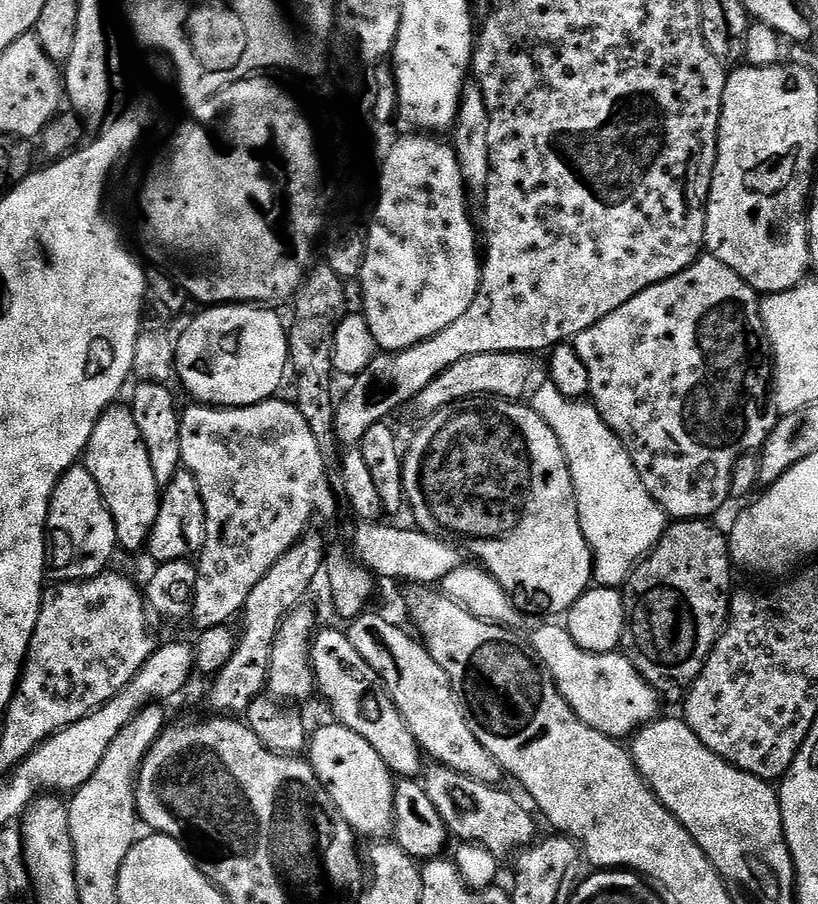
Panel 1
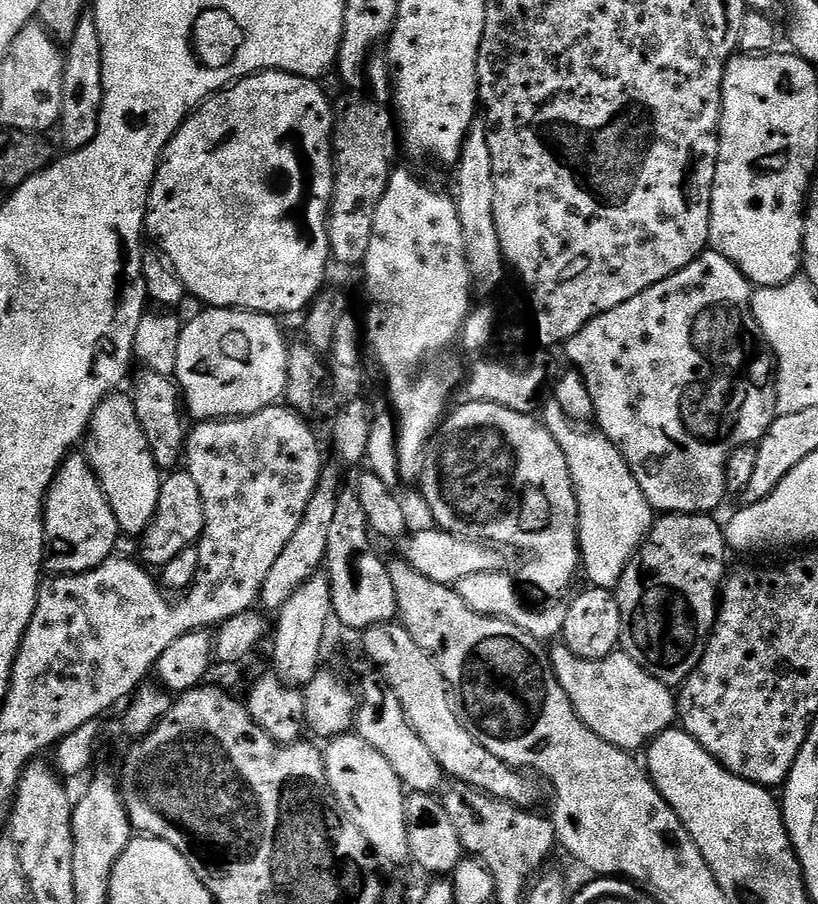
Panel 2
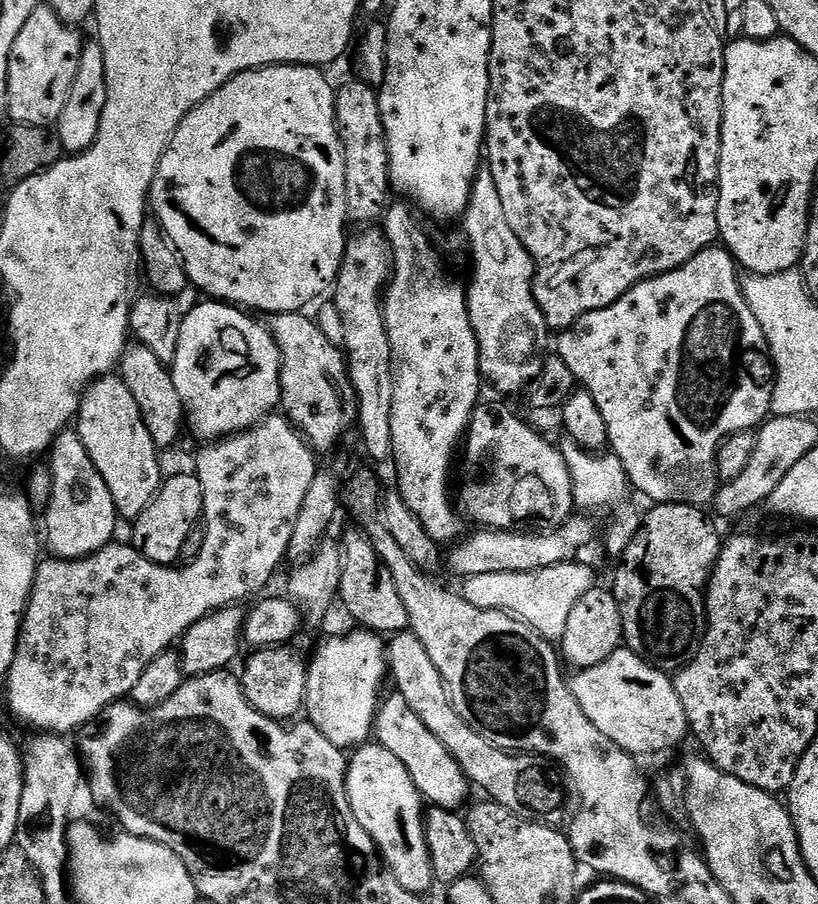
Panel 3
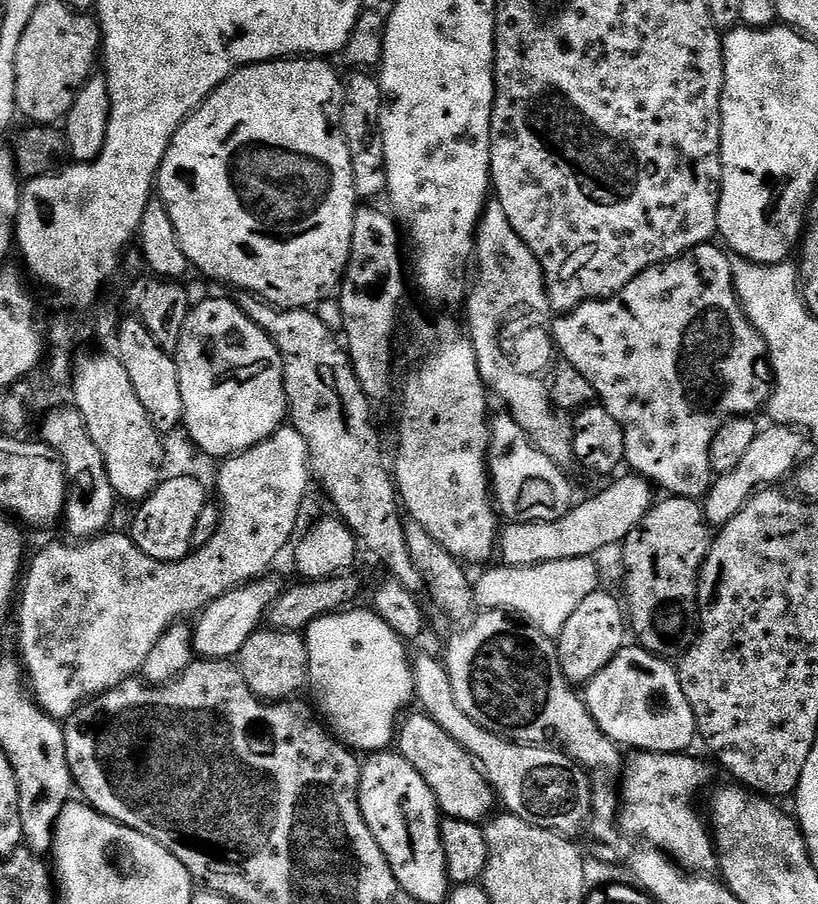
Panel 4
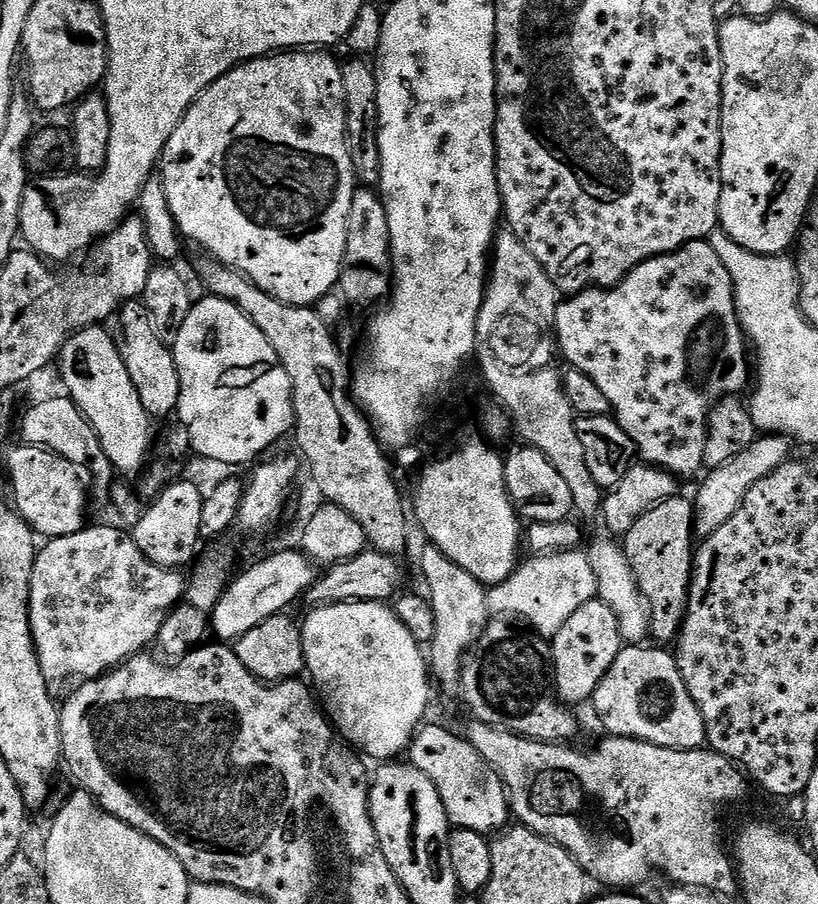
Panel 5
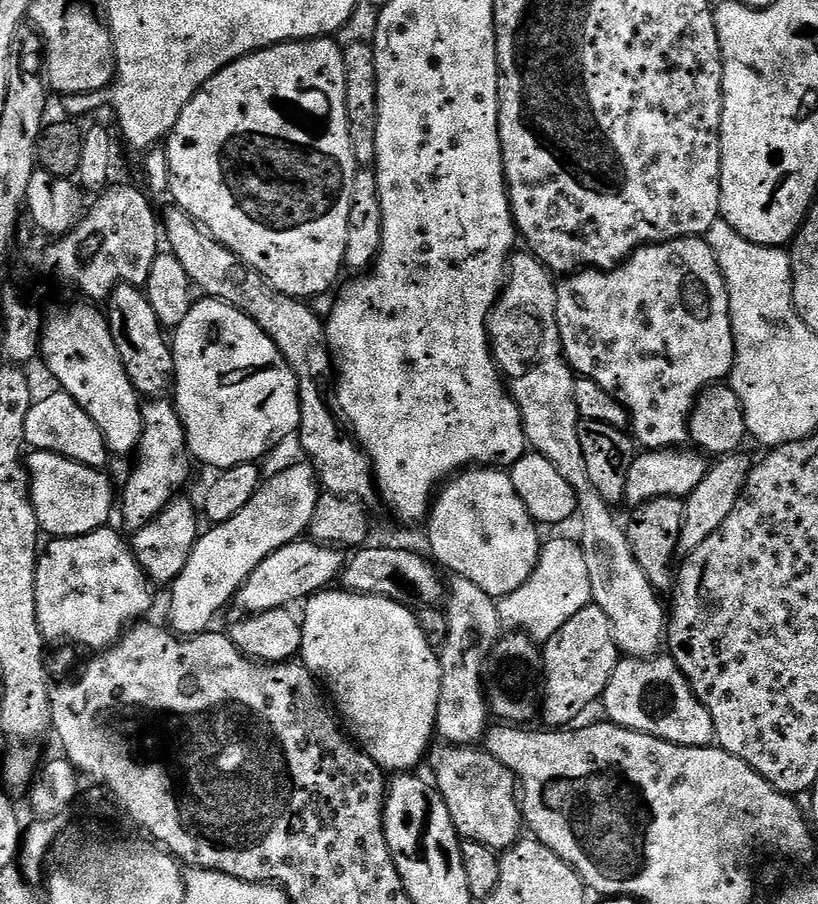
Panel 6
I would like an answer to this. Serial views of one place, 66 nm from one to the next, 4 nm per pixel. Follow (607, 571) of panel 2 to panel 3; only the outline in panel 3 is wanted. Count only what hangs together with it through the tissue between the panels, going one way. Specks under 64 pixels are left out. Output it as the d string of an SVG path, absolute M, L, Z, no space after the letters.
M574 442L565 443L561 443L559 449L572 479L572 498L575 507L588 514L609 512L612 515L612 525L608 528L608 552L613 558L619 558L623 556L626 546L630 546L642 519L641 513L636 513L636 508L632 505L631 496L634 496L634 489L628 483L626 470L616 456L587 452Z

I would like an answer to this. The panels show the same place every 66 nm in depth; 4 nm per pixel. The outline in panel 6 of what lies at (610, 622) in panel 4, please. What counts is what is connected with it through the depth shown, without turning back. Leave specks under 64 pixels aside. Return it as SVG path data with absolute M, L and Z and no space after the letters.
M593 603L578 610L578 614L574 614L574 618L570 618L570 622L566 622L562 630L558 630L558 634L554 634L542 644L542 720L544 716L545 722L548 723L545 725L552 730L563 729L571 725L568 723L575 716L582 715L595 700L597 703L610 682L610 674L614 674L621 659L622 653L616 645L614 630L610 626L610 618L606 618L606 610Z

